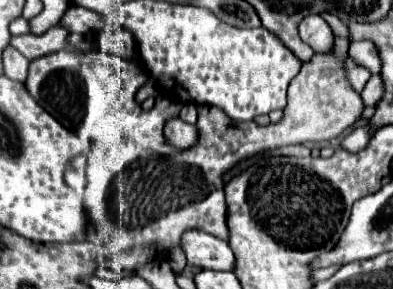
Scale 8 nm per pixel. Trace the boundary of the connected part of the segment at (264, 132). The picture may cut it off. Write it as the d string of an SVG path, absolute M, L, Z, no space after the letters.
M336 35L336 43L334 43L334 51L332 53L315 53L312 59L308 63L302 65L300 73L292 79L290 87L288 87L288 105L284 109L284 117L276 123L276 125L260 126L254 121L232 121L228 115L224 115L224 111L220 111L218 107L212 105L199 105L198 120L196 123L196 129L200 131L198 133L198 143L188 147L188 149L176 149L172 145L168 145L168 141L164 139L164 125L168 119L174 116L179 116L181 111L181 103L173 102L168 98L161 96L161 109L153 108L152 110L140 111L140 105L136 101L136 91L146 83L146 73L144 69L140 69L136 63L130 63L128 59L122 59L118 55L112 55L112 53L82 53L78 55L78 51L72 51L72 49L60 49L56 53L50 53L50 55L44 55L44 57L38 57L34 61L30 61L30 69L28 69L28 77L24 81L24 87L26 91L40 103L40 107L44 107L52 117L60 119L60 123L70 129L70 131L76 131L82 123L88 131L88 141L90 141L90 147L86 151L86 159L88 159L88 167L86 167L86 177L88 177L88 185L86 185L86 197L84 197L84 205L86 205L86 211L88 211L88 217L92 219L92 225L96 227L96 197L104 197L106 201L106 207L108 207L108 213L116 219L116 223L122 227L124 231L124 247L136 247L136 245L146 245L146 243L158 243L160 251L158 251L158 257L168 257L170 253L170 247L178 247L180 243L180 235L186 231L186 229L202 229L206 233L212 233L220 239L228 239L228 227L226 227L226 201L224 201L224 183L222 183L222 173L226 173L230 167L234 167L238 161L242 161L244 157L250 157L250 155L256 155L260 151L266 151L266 149L276 149L276 147L284 147L284 145L292 145L292 143L308 143L308 141L328 141L328 139L334 139L338 137L344 129L348 129L354 121L360 119L360 113L364 109L364 103L360 99L360 95L352 89L350 81L346 79L346 71L344 71L344 59L346 59L346 51L348 51L348 39L346 37L340 37Z

